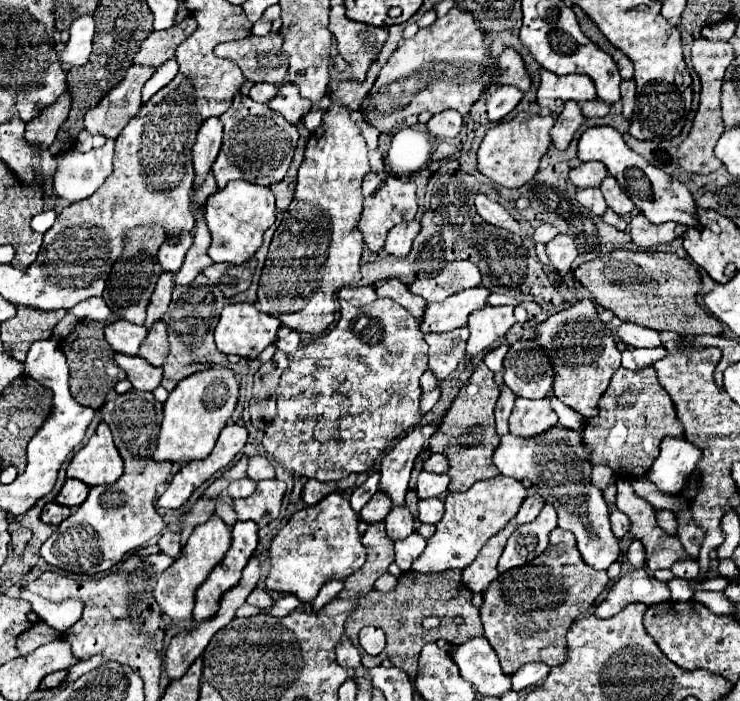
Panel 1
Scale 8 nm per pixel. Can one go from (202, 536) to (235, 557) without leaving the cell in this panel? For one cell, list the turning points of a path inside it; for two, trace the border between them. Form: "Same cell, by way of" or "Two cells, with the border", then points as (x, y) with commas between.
Two cells, with the border (193, 620), (196, 590), (204, 583), (209, 573), (216, 567), (216, 564), (220, 563), (224, 554), (228, 551), (231, 544), (231, 528)

